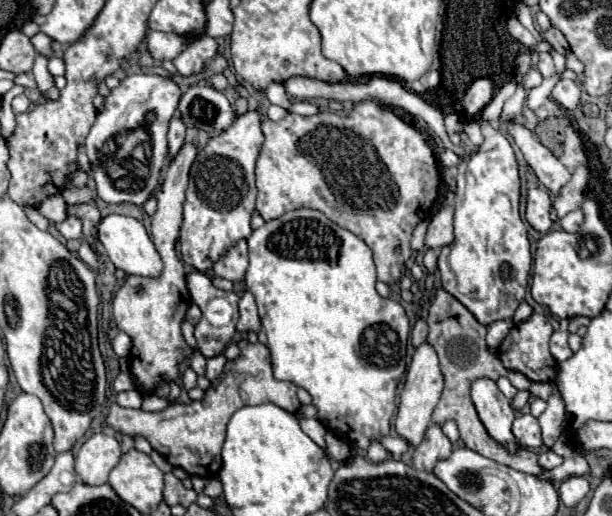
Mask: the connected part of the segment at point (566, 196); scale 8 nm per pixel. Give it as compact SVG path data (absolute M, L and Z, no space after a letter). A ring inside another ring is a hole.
M576 167L576 171L572 173L572 179L568 181L568 185L564 185L564 189L560 189L560 193L554 195L554 209L558 213L558 217L562 219L566 213L578 209L580 201L586 195L586 187L590 181L590 171L586 167Z

